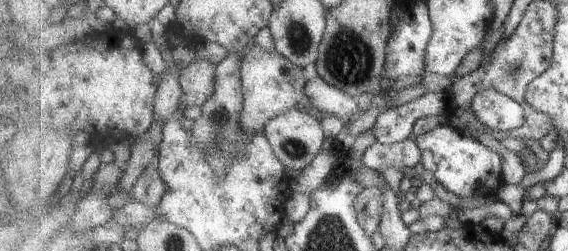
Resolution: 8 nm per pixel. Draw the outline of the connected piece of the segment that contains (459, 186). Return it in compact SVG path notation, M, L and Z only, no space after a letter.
M434 124L432 130L414 138L421 151L429 150L432 153L437 164L435 177L447 191L465 199L498 189L498 184L503 179L501 174L503 159L499 153L495 153L450 125Z

